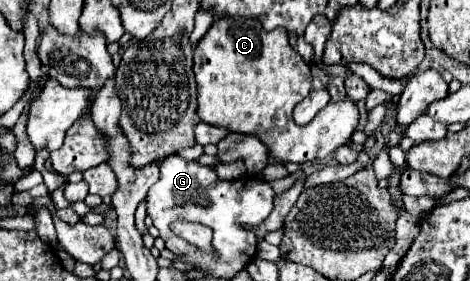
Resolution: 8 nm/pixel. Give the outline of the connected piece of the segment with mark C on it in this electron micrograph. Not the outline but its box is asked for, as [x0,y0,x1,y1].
[193,17,357,163]

